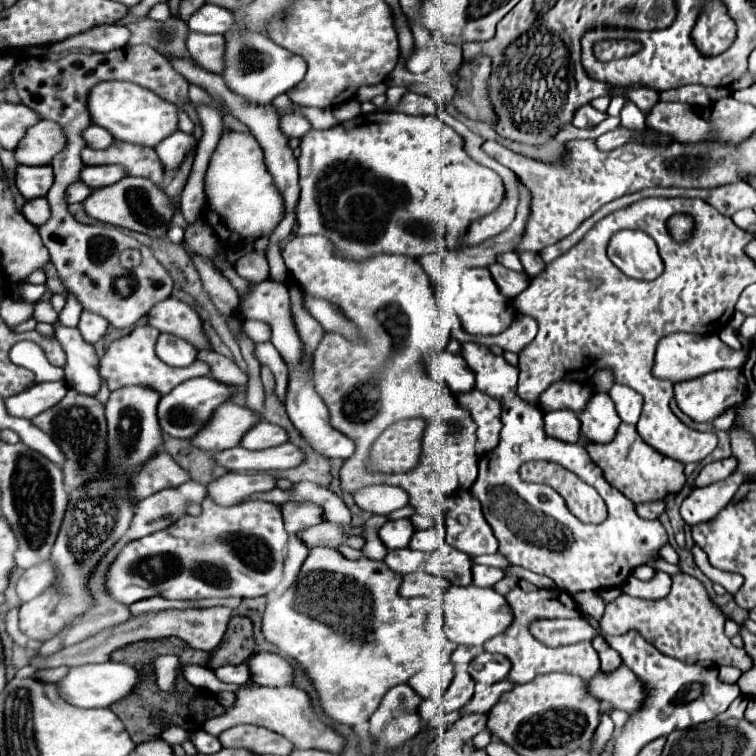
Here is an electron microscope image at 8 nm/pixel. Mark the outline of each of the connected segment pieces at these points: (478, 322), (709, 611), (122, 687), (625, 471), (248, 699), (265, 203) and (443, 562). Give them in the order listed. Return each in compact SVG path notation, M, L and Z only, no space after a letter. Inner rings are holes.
M474 267L474 269L464 271L460 277L461 290L457 296L458 299L462 299L462 283L464 283L464 301L451 301L456 313L460 315L462 327L474 335L498 335L498 333L502 333L502 329L506 329L512 323L512 319L516 317L516 307L506 297L502 297L502 293L494 285L488 269ZM463 276L466 276L466 283L463 281Z
M686 573L672 577L672 591L664 599L646 601L620 595L616 601L607 604L600 621L600 633L615 636L628 631L638 631L660 653L684 663L700 663L702 667L732 665L742 673L752 667L752 657L744 649L734 647L724 635L724 617L710 601L704 585Z
M106 661L106 663L88 663L88 665L78 665L78 667L70 667L68 673L56 683L58 687L58 695L74 705L74 707L108 707L112 703L116 703L118 699L126 697L134 685L138 683L138 673L124 665L124 663L114 663L114 661Z
M622 423L610 445L586 445L586 449L590 451L592 461L596 461L598 467L604 471L606 481L612 487L616 487L618 491L622 491L636 505L650 503L650 501L662 501L668 495L680 493L680 489L686 483L684 463L674 461L674 459L658 453L648 443L644 443L634 425Z
M252 685L252 687L238 689L234 705L230 709L226 709L226 713L222 713L214 719L208 719L204 723L204 731L210 735L218 735L218 733L222 733L234 725L242 725L242 723L258 725L258 727L270 729L278 735L284 735L294 745L294 749L322 749L322 751L338 753L344 747L344 739L338 733L334 733L330 727L326 727L324 723L318 721L318 717L312 711L310 697L302 689L296 689L292 685L288 685L288 687Z
M224 131L216 151L210 157L204 193L208 203L206 221L226 247L232 247L248 237L270 235L282 219L282 195L276 191L274 181L264 165L262 147L252 135Z
M446 543L440 545L424 563L426 573L446 577L452 585L470 585L472 583L470 569L472 569L470 555L450 549L450 545Z

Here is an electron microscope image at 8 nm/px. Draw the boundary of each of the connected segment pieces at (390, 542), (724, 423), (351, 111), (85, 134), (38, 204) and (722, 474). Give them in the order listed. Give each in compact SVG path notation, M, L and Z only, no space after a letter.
M398 519L398 521L386 521L378 533L386 549L402 549L402 547L408 547L414 527L410 519Z
M735 407L726 411L713 421L716 430L729 431L736 416Z
M356 99L348 101L348 103L342 103L338 107L332 109L332 115L342 123L342 121L348 121L348 119L354 119L356 115L360 115L362 109L360 109L360 103Z
M90 125L88 129L84 129L82 131L82 139L92 149L106 149L114 141L114 137L106 129L102 129L98 125Z
M38 197L38 199L26 201L24 207L22 207L22 213L24 213L24 217L26 217L32 225L36 225L36 227L42 225L42 223L46 223L48 217L50 217L50 207L48 207L46 197Z
M728 457L728 459L722 459L722 461L716 461L716 463L710 463L706 465L698 479L694 481L694 487L706 487L706 485L712 485L716 481L722 481L726 477L730 477L738 467L738 459L736 457Z

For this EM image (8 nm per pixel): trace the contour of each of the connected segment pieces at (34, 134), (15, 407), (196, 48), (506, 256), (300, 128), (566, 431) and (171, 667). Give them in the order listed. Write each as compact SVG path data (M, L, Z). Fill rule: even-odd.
M38 121L26 129L14 155L22 165L48 165L64 145L66 137L54 121Z
M64 381L36 383L30 391L24 391L16 397L10 397L4 403L6 403L6 409L8 409L10 415L34 419L36 415L40 415L46 409L60 403L62 397L66 395L66 391L68 391L68 387L66 387Z
M192 33L188 35L186 47L196 63L200 63L206 71L220 73L222 71L222 53L224 53L224 37L222 35L204 35Z
M508 251L508 253L500 253L498 255L498 263L508 267L508 269L514 269L514 271L522 271L522 265L520 265L520 259L514 251Z
M286 115L280 119L280 131L286 135L286 137L302 137L306 131L310 129L310 123L304 119L304 117L298 117L298 115Z
M572 411L544 413L544 431L546 435L564 443L580 441L580 421Z
M162 655L162 657L156 657L152 665L154 665L156 681L160 689L172 691L172 677L178 675L178 667L180 667L178 659L170 655Z

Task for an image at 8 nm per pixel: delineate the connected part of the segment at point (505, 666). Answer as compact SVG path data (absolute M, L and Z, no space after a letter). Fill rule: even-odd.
M480 653L470 661L468 673L472 675L472 679L476 683L484 683L484 685L492 685L498 683L502 679L506 679L510 671L510 661L502 655L492 655L492 653Z

